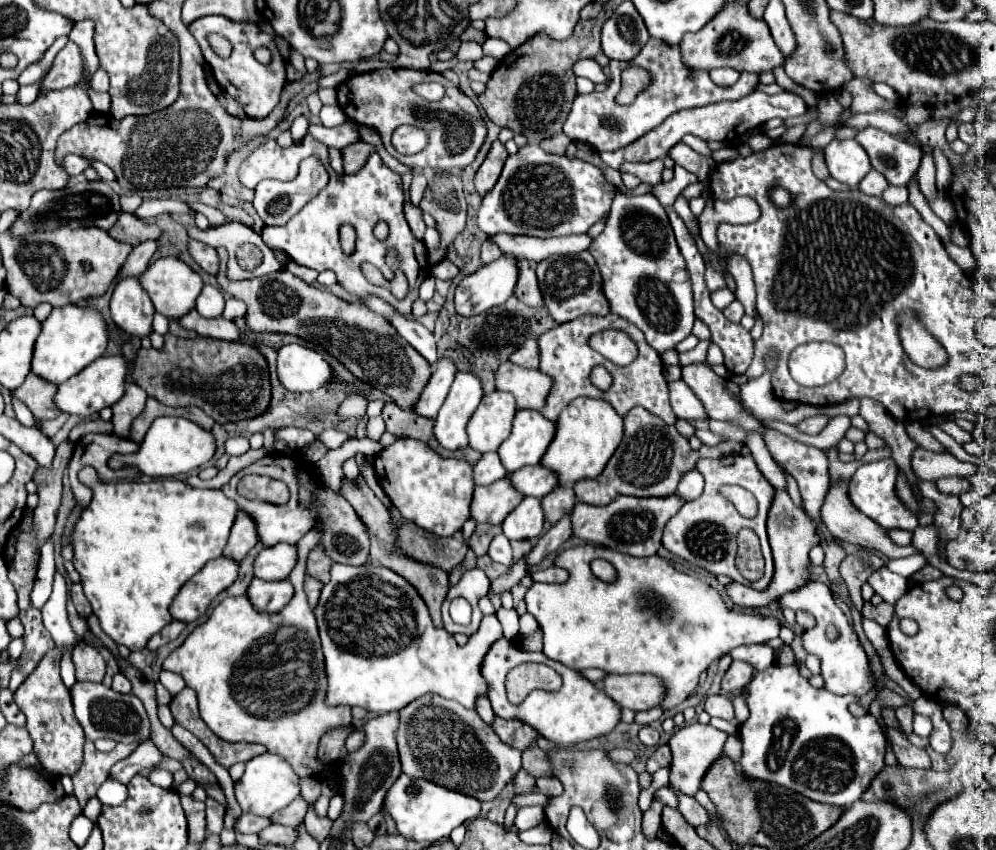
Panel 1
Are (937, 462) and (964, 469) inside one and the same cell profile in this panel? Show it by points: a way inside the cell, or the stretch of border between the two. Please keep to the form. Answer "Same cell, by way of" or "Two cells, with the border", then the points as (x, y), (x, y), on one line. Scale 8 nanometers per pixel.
Same cell, by way of (950, 465)

